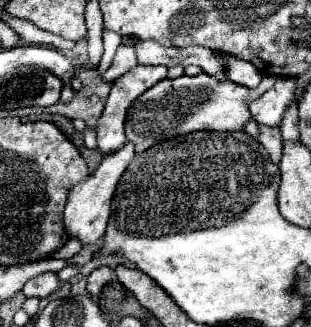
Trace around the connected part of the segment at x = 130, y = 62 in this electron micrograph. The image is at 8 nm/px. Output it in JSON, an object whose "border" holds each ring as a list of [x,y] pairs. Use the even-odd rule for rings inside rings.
{"border":[[[121,44],[117,48],[117,54],[113,58],[113,64],[105,72],[105,80],[107,82],[115,82],[119,76],[123,76],[127,70],[133,69],[136,65],[138,65],[138,60],[135,47],[133,45]]]}

